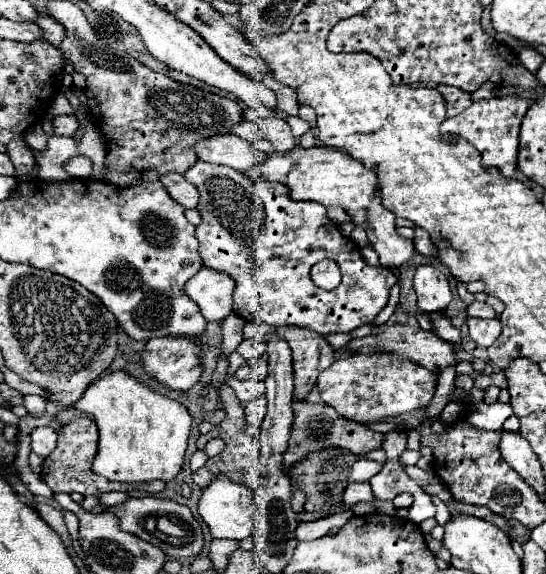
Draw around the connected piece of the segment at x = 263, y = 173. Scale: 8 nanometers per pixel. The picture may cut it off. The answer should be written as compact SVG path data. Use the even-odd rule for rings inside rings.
M296 145L290 153L272 153L262 163L254 165L248 175L256 181L280 181L288 185L290 195L296 201L316 201L324 207L342 207L356 225L364 227L374 251L380 255L380 265L400 269L414 255L412 239L398 237L394 227L394 215L380 203L380 189L376 181L376 169L368 169L344 151L328 147L302 149Z

